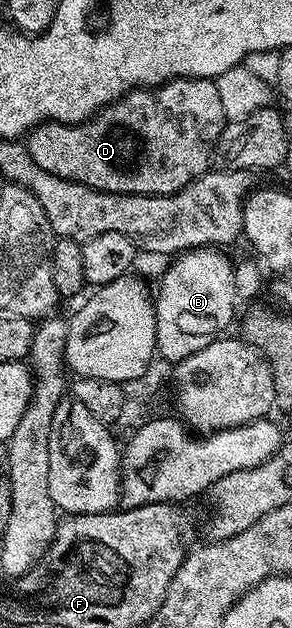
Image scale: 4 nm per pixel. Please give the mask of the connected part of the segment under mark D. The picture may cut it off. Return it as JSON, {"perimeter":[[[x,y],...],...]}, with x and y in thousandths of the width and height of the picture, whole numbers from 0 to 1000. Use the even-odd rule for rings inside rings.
{"perimeter":[[[592,124],[545,137],[524,137],[503,143],[469,143],[411,154],[408,159],[390,161],[387,166],[366,166],[315,189],[295,191],[281,197],[195,197],[188,194],[130,197],[106,210],[92,212],[89,228],[96,244],[110,247],[110,256],[130,264],[144,264],[144,271],[158,271],[216,287],[250,287],[353,306],[401,306],[404,309],[445,309],[449,312],[565,312],[623,303],[654,287],[671,287],[695,274],[716,272],[712,253],[719,256],[729,253],[740,221],[760,213],[771,196],[774,189],[736,126]]]}

